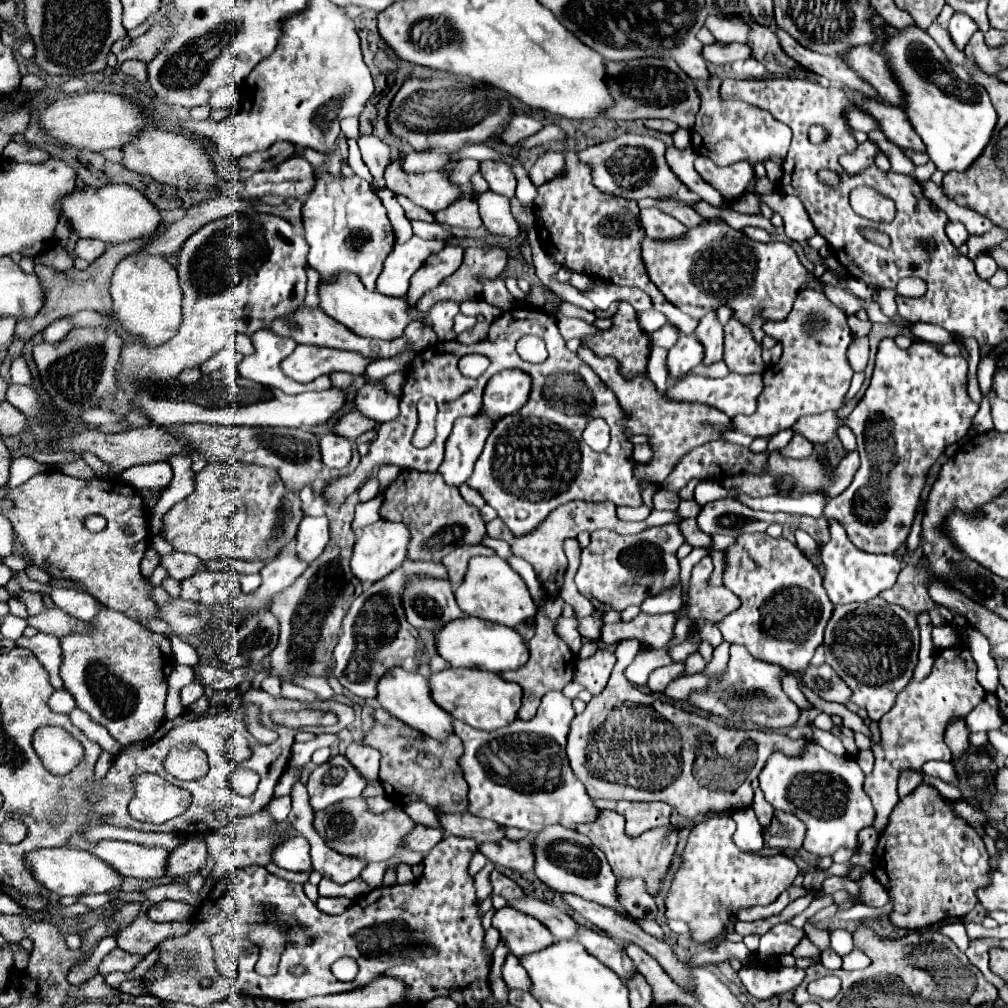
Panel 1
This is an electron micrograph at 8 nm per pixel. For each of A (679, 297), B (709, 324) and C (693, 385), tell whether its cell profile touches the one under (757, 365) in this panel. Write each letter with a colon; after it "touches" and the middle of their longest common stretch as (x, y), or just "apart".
A: touches (749, 328)
B: touches (722, 341)
C: touches (744, 373)

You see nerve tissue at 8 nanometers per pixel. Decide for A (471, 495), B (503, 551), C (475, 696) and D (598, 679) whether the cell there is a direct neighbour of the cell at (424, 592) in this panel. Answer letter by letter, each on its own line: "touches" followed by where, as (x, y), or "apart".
A: apart
B: apart
C: apart
D: apart

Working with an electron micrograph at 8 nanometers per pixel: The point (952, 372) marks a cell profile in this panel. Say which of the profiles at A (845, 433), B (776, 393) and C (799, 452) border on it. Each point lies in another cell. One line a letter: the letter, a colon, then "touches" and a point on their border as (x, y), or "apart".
A: touches (851, 431)
B: touches (812, 414)
C: touches (804, 436)

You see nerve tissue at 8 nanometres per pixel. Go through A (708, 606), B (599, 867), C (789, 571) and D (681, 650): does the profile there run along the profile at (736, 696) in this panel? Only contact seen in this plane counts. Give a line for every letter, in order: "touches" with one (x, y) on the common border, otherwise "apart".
A: apart
B: apart
C: touches (759, 658)
D: apart

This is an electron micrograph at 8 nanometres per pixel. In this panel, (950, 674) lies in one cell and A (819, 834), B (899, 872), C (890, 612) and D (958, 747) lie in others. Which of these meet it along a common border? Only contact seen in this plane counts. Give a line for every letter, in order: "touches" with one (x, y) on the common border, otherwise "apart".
A: touches (870, 800)
B: touches (888, 814)
C: touches (896, 699)
D: touches (944, 734)

